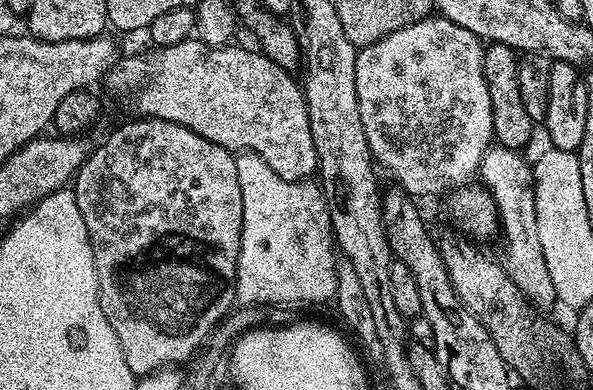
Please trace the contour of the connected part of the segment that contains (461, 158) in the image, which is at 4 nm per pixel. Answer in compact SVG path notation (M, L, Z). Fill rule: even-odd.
M428 17L413 25L405 25L393 33L383 35L375 43L360 46L357 51L357 105L361 109L361 125L365 125L365 137L369 141L371 157L380 168L383 167L396 179L398 190L406 191L412 197L419 195L443 195L470 184L476 178L482 165L482 159L492 146L495 130L493 129L493 105L489 105L489 85L485 81L483 68L484 40L479 39L469 29L461 29L453 21L442 17Z

